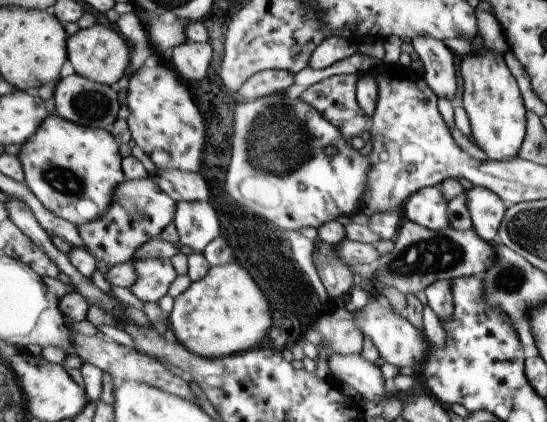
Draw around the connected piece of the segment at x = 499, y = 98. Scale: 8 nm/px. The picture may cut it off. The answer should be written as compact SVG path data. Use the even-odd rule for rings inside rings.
M483 43L477 47L475 53L465 55L463 58L461 75L464 79L464 109L472 126L475 145L488 156L488 160L501 162L502 160L516 159L520 155L528 135L527 109L525 109L523 95L519 91L517 79L513 77L513 73L507 67L504 56L496 55L493 51L485 48Z

